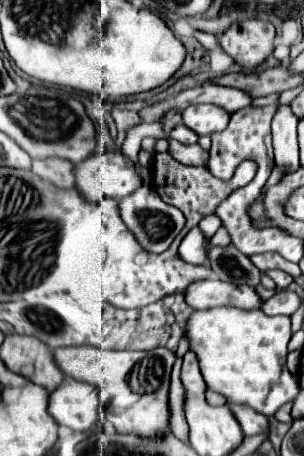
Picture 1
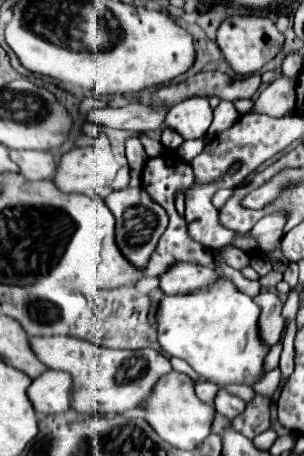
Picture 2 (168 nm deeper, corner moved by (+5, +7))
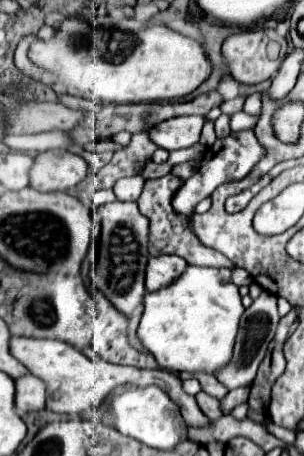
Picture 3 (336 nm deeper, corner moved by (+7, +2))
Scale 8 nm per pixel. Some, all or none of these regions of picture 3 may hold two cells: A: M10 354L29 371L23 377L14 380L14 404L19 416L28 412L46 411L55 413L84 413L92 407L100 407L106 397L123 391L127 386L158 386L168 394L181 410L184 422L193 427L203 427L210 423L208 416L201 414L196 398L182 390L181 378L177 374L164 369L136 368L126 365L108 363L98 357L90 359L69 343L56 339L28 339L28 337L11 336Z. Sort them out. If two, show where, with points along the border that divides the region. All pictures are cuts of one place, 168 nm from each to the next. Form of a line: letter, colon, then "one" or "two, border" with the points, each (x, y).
A: two, border (28, 372), (37, 376), (44, 383), (46, 390), (45, 410)

